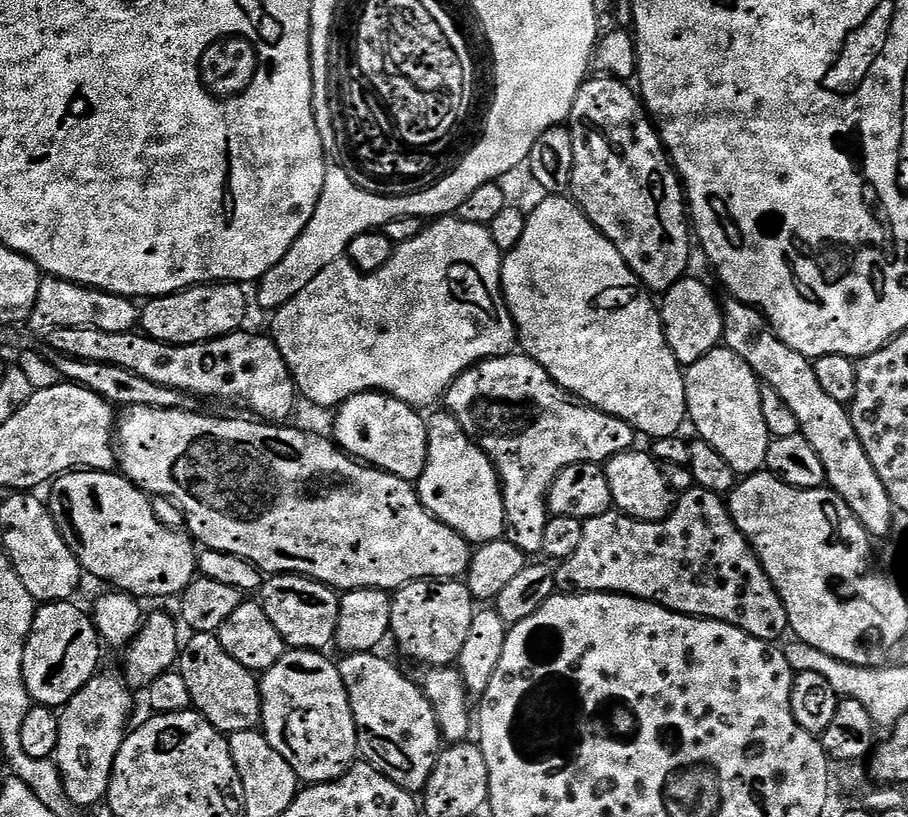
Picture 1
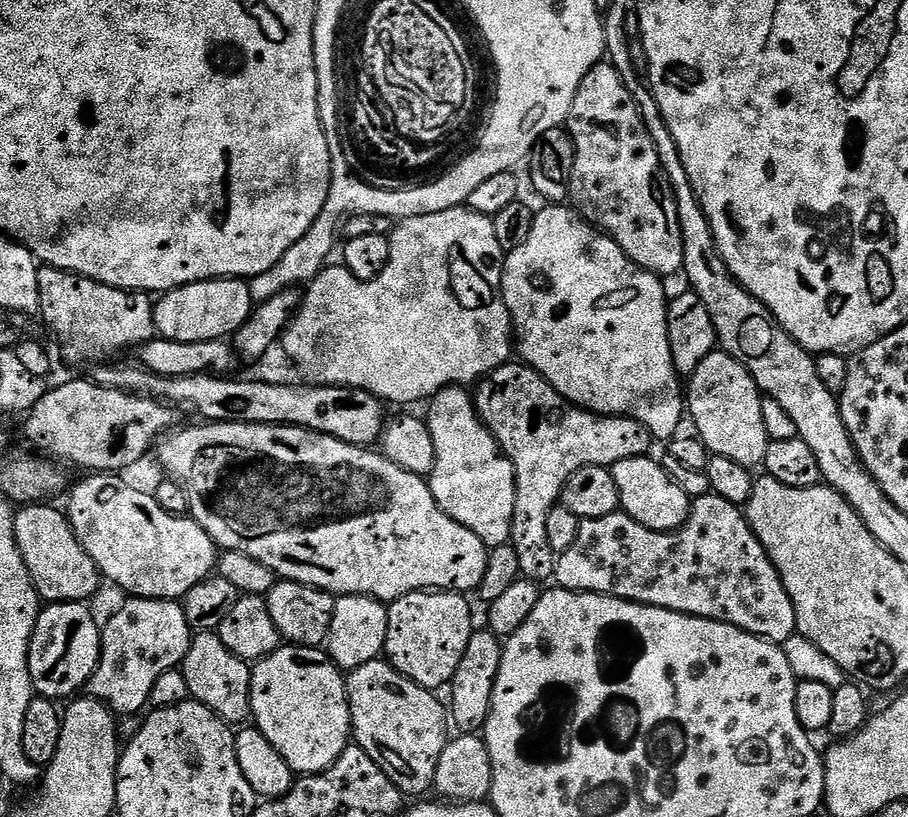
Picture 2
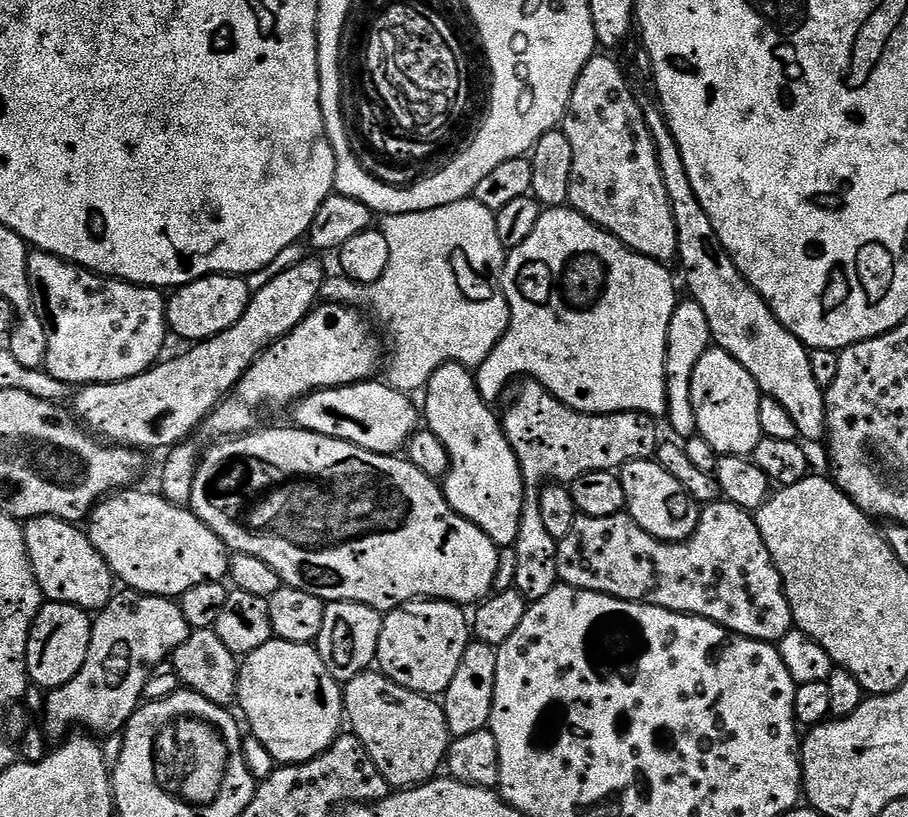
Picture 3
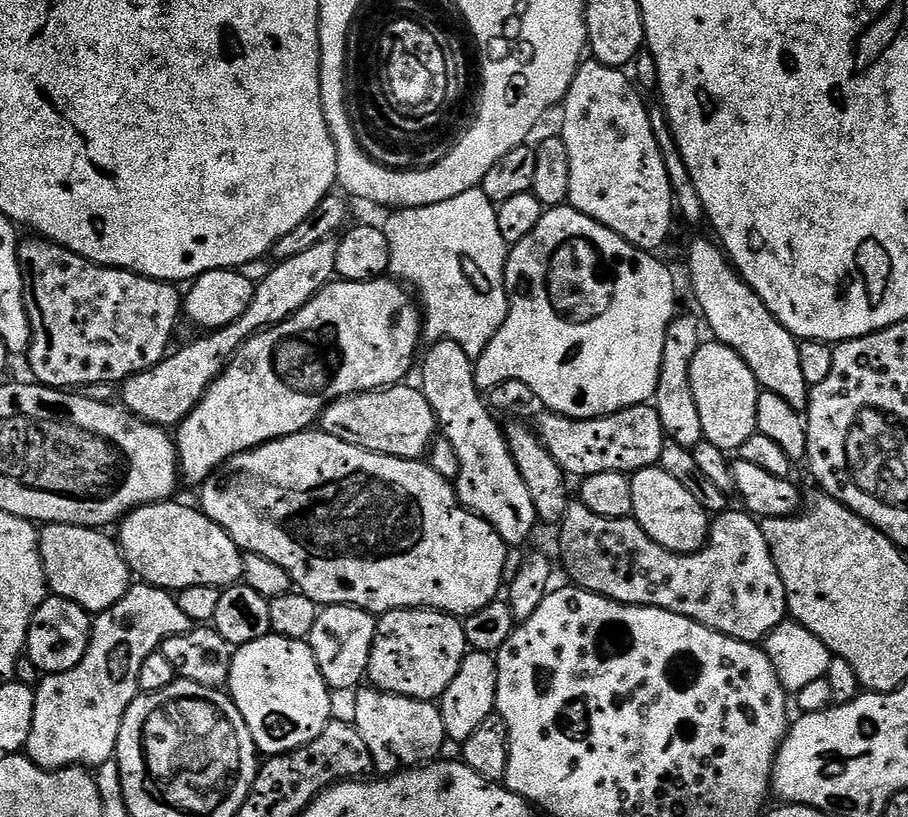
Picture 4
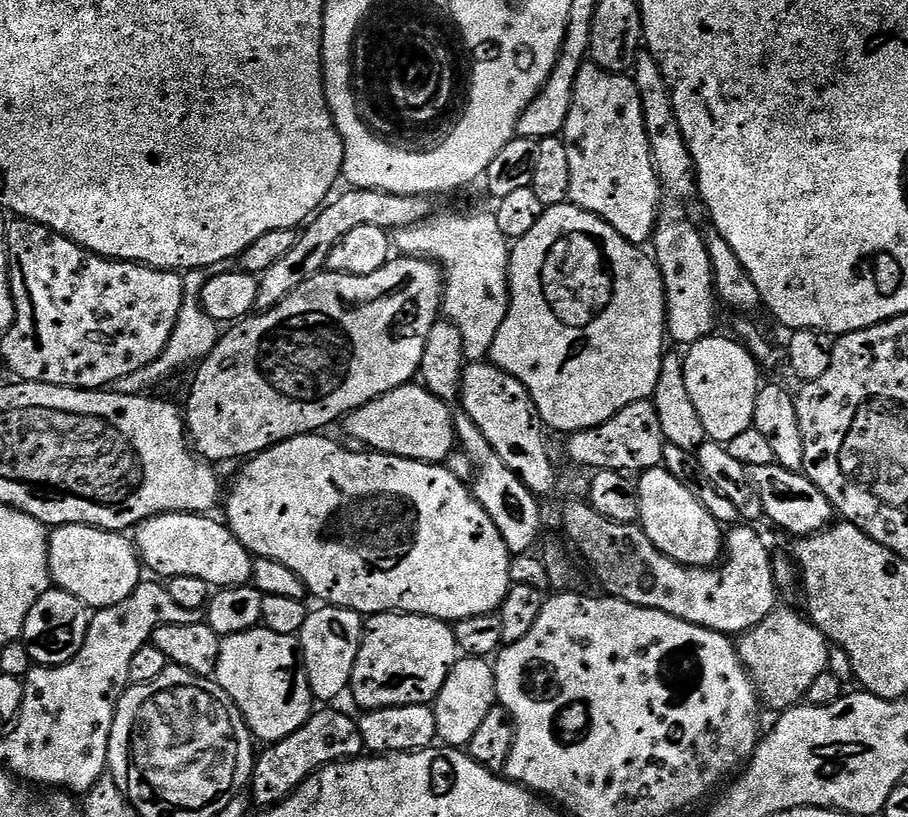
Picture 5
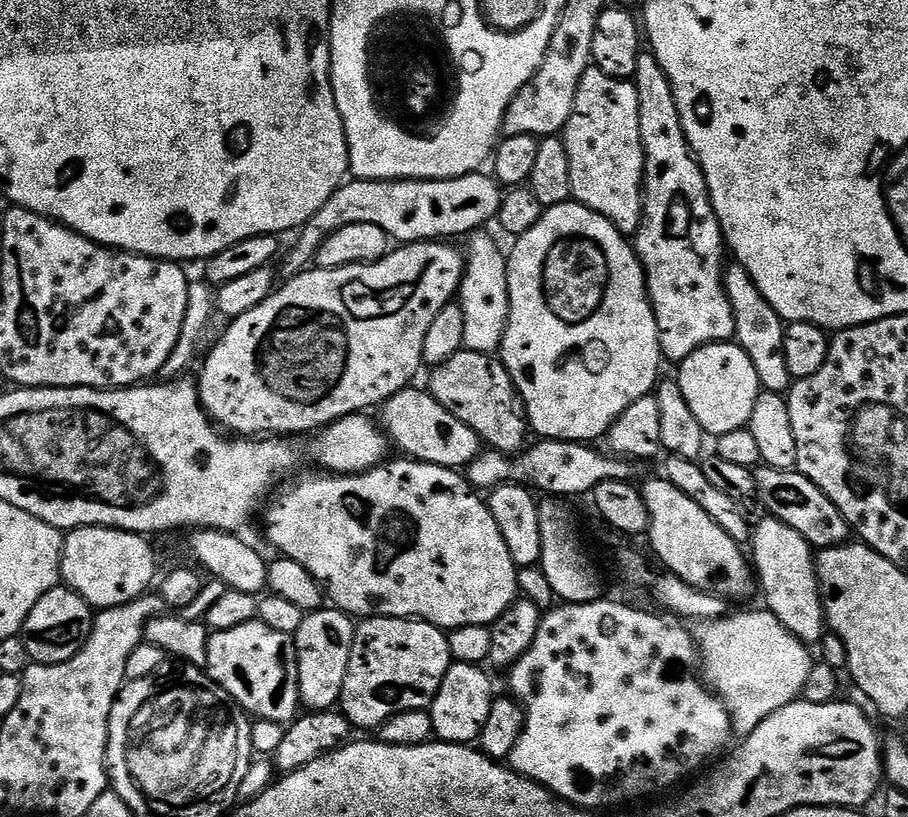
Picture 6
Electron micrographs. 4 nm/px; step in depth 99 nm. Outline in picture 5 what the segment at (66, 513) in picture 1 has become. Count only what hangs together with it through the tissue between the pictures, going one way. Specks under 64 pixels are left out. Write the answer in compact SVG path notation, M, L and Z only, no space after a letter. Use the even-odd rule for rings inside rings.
M171 512L144 521L134 532L136 551L143 567L163 578L202 578L202 582L217 589L247 585L252 578L252 553L242 546L242 542L238 542L227 523L220 521L219 524L212 518L208 514Z

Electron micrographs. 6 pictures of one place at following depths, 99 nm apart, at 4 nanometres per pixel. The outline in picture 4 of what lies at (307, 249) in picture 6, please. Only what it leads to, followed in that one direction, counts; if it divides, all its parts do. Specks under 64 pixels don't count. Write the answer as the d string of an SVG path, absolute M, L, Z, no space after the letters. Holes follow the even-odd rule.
M335 239L323 240L318 242L318 246L310 246L310 250L305 250L303 254L294 254L294 258L286 258L279 262L273 263L269 267L266 278L262 278L256 284L256 293L242 318L230 322L230 326L219 330L209 331L202 334L198 340L192 340L185 348L173 351L164 357L159 364L153 368L148 368L145 372L139 372L136 376L129 376L122 384L122 404L129 412L134 413L138 418L142 418L148 424L159 424L165 430L175 429L184 419L198 406L198 402L206 394L209 388L217 378L224 373L229 362L234 358L234 354L242 347L251 336L258 334L264 328L272 328L276 324L281 324L286 318L290 318L310 298L317 294L332 283L336 276L336 255L338 254L338 243Z

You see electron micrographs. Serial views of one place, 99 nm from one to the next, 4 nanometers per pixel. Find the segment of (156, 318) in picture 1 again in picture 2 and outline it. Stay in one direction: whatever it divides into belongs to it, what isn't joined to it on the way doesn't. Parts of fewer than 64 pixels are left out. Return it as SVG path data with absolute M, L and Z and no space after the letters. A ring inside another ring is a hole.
M247 279L199 280L163 293L154 304L154 322L156 332L165 340L210 342L235 337L236 331L252 317L253 311Z

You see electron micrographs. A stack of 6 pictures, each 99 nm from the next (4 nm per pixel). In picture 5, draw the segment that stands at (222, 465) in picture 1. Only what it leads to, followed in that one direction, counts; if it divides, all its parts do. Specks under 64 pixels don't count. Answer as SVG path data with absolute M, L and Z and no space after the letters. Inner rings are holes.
M313 434L311 436L295 436L286 442L267 448L257 456L251 457L243 465L244 469L236 476L232 484L232 493L227 493L223 505L226 523L230 531L236 535L238 542L252 553L253 557L282 562L282 566L290 566L298 578L302 578L305 589L312 592L328 606L348 608L359 612L365 617L374 616L378 612L409 612L419 616L433 616L439 620L455 622L474 618L478 614L495 613L500 603L506 598L512 579L508 571L512 565L512 556L506 542L494 526L490 514L482 510L476 500L473 489L467 484L458 482L454 474L450 474L447 466L440 464L424 464L420 460L407 460L401 456L388 456L384 452L371 450L356 450L351 452L340 444L335 444L328 434Z

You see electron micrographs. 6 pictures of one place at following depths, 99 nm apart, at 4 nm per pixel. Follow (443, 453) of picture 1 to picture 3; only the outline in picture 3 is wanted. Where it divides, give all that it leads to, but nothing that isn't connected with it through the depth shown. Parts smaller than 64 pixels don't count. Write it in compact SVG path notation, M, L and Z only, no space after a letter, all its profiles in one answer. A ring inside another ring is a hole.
M446 364L444 366L438 366L438 370L434 370L434 374L428 380L428 387L423 389L422 397L424 396L424 408L422 404L422 420L426 423L427 431L438 434L438 438L442 442L442 446L446 446L446 450L450 454L450 468L448 475L444 477L442 481L442 487L444 489L444 496L448 500L448 504L454 509L456 515L464 516L471 522L476 524L481 530L484 531L492 541L496 543L496 547L499 549L510 548L515 545L518 538L518 522L522 518L522 506L524 505L524 479L520 473L520 463L518 458L514 454L514 450L510 446L510 442L506 438L504 433L504 425L501 417L492 413L493 405L482 398L482 394L476 389L476 377L473 369L463 368L461 364Z

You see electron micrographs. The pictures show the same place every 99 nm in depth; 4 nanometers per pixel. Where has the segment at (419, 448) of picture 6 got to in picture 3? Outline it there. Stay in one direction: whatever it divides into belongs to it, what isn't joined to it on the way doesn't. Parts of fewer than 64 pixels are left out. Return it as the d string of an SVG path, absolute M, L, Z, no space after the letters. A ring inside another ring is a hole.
M361 382L311 392L291 405L291 423L326 438L350 442L374 454L399 453L417 431L418 408L412 405L413 397L409 393L394 390L387 382L376 383Z

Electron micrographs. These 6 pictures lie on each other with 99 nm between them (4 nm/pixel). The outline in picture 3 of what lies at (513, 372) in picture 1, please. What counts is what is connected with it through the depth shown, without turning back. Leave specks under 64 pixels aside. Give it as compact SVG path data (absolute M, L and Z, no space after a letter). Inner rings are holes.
M525 379L521 384L524 385L521 386L516 401L502 412L502 423L506 438L520 463L520 473L524 479L524 505L522 518L518 522L518 538L514 545L517 561L513 582L516 591L521 592L525 600L535 602L546 598L550 590L558 587L560 578L558 541L550 538L546 525L542 523L542 514L538 514L536 505L541 488L549 482L555 482L561 486L567 485L587 472L610 472L619 470L635 460L653 459L656 448L660 445L662 433L656 429L657 421L645 412L607 412L604 416L595 416L566 406L561 400L554 398L554 394L550 394L550 390L546 390L546 386L542 386L537 380Z

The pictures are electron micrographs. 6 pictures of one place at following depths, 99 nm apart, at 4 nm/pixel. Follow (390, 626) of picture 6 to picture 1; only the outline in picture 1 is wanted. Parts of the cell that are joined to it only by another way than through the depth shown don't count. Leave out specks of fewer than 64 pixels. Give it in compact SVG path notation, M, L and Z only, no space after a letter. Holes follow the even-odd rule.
M415 580L404 588L395 589L392 596L392 630L391 639L412 660L423 666L447 668L455 665L462 654L462 646L466 646L466 636L470 634L470 622L478 611L467 583L455 580Z

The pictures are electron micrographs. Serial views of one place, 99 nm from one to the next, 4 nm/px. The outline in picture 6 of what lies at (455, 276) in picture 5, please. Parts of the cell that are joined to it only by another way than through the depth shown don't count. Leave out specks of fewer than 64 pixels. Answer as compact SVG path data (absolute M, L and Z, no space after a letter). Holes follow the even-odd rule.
M477 231L467 241L464 281L460 284L458 303L466 318L464 348L470 352L496 354L508 325L508 258L505 249L500 249L486 233Z

